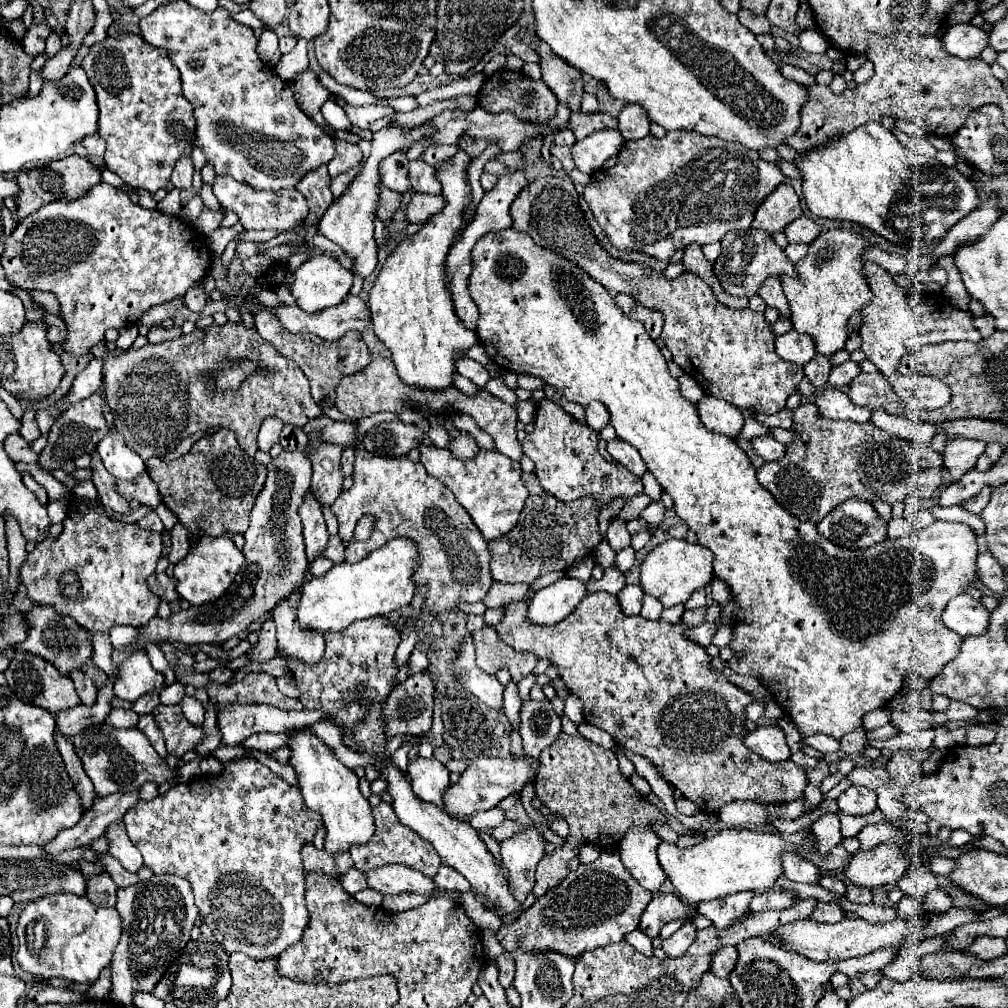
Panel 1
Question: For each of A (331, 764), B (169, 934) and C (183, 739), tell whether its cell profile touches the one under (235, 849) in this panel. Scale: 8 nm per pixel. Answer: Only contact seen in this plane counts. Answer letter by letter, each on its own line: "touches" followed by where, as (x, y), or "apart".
A: touches (307, 804)
B: touches (188, 882)
C: apart

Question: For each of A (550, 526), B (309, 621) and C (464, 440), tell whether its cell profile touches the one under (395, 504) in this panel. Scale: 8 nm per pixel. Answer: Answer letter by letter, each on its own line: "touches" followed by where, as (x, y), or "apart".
A: touches (489, 561)
B: touches (386, 543)
C: apart

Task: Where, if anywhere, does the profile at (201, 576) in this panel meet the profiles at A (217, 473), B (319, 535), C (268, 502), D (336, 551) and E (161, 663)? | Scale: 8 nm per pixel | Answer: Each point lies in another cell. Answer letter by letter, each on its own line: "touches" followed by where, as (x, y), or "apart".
A: touches (216, 535)
B: apart
C: touches (229, 584)
D: apart
E: apart

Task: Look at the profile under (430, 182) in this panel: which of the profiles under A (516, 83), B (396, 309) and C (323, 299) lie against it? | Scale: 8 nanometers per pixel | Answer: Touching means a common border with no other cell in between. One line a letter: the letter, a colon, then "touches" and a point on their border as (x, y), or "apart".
A: apart
B: touches (438, 180)
C: apart

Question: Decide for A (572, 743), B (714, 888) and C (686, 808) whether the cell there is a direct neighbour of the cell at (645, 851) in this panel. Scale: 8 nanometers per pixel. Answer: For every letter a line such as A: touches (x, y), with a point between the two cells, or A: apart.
A: touches (627, 830)
B: touches (659, 862)
C: apart

